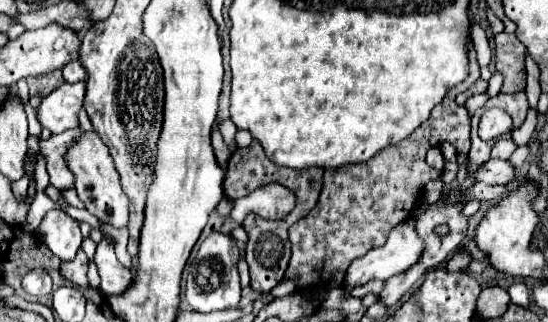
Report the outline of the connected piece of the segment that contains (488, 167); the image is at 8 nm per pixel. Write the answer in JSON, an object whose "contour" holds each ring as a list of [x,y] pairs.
{"contour":[[[489,159],[481,169],[477,169],[477,183],[487,183],[487,185],[505,185],[515,179],[515,169],[509,165],[509,161],[499,161],[499,159]]]}

